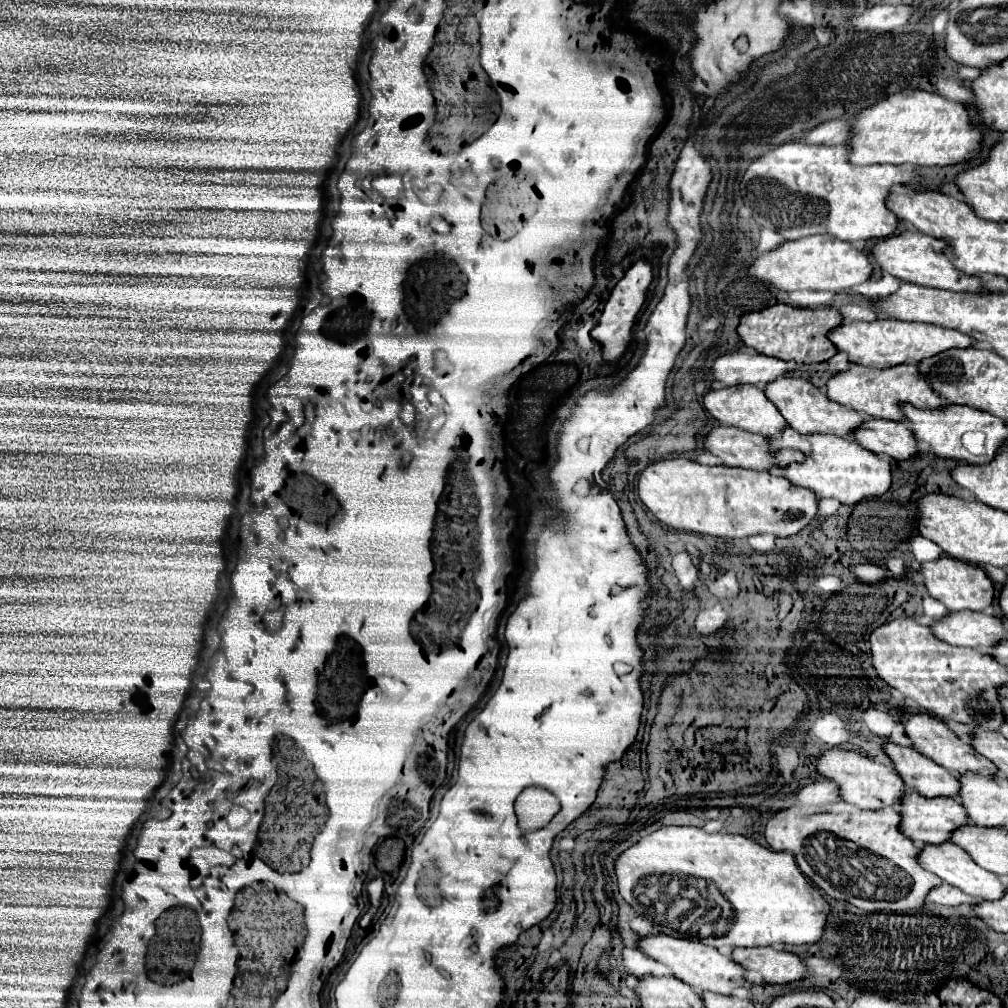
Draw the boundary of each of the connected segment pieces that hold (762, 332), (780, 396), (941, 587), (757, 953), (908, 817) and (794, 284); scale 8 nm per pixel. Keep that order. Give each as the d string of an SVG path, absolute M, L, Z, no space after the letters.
M774 305L756 313L746 313L740 319L738 335L742 341L756 349L760 355L776 357L782 361L796 361L802 365L828 361L838 353L838 349L828 341L828 333L842 325L844 317L836 307L792 307L792 305Z
M792 375L780 377L780 379L772 381L770 385L766 385L764 393L774 405L778 405L778 411L788 421L788 425L802 435L830 433L830 435L838 435L838 437L852 437L854 431L866 419L862 413L858 413L854 409L846 409L846 407L830 401L824 391L820 391L818 387L814 387L810 381L806 381L802 377L792 377Z
M940 557L938 561L928 561L922 565L922 575L924 575L924 587L926 591L938 599L940 603L946 605L948 611L984 611L988 605L992 605L996 589L990 577L984 573L982 567L964 563L958 559L950 557Z
M738 947L732 957L748 971L760 973L766 983L788 985L808 977L802 957L790 951L776 951L774 947Z
M906 793L898 807L902 809L902 833L912 841L920 841L924 845L946 843L950 841L954 829L960 829L962 825L970 825L968 813L964 811L960 799L946 799L946 797L926 799L918 793Z
M812 235L796 241L786 241L778 249L760 255L750 265L750 275L766 281L782 291L800 291L800 289L816 289L816 291L834 291L840 293L850 289L852 285L864 283L874 273L874 267L868 259L866 251L856 249L848 241L838 241L830 235Z

